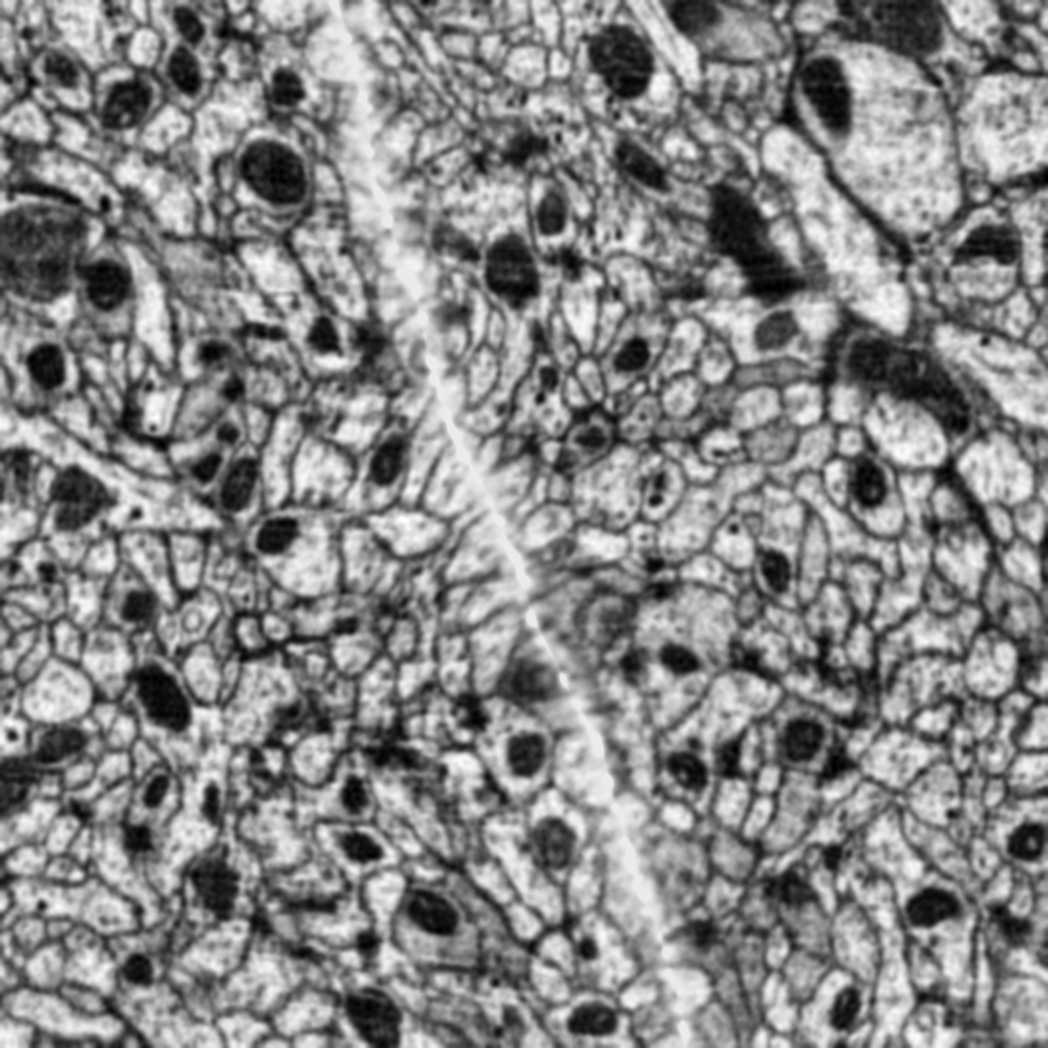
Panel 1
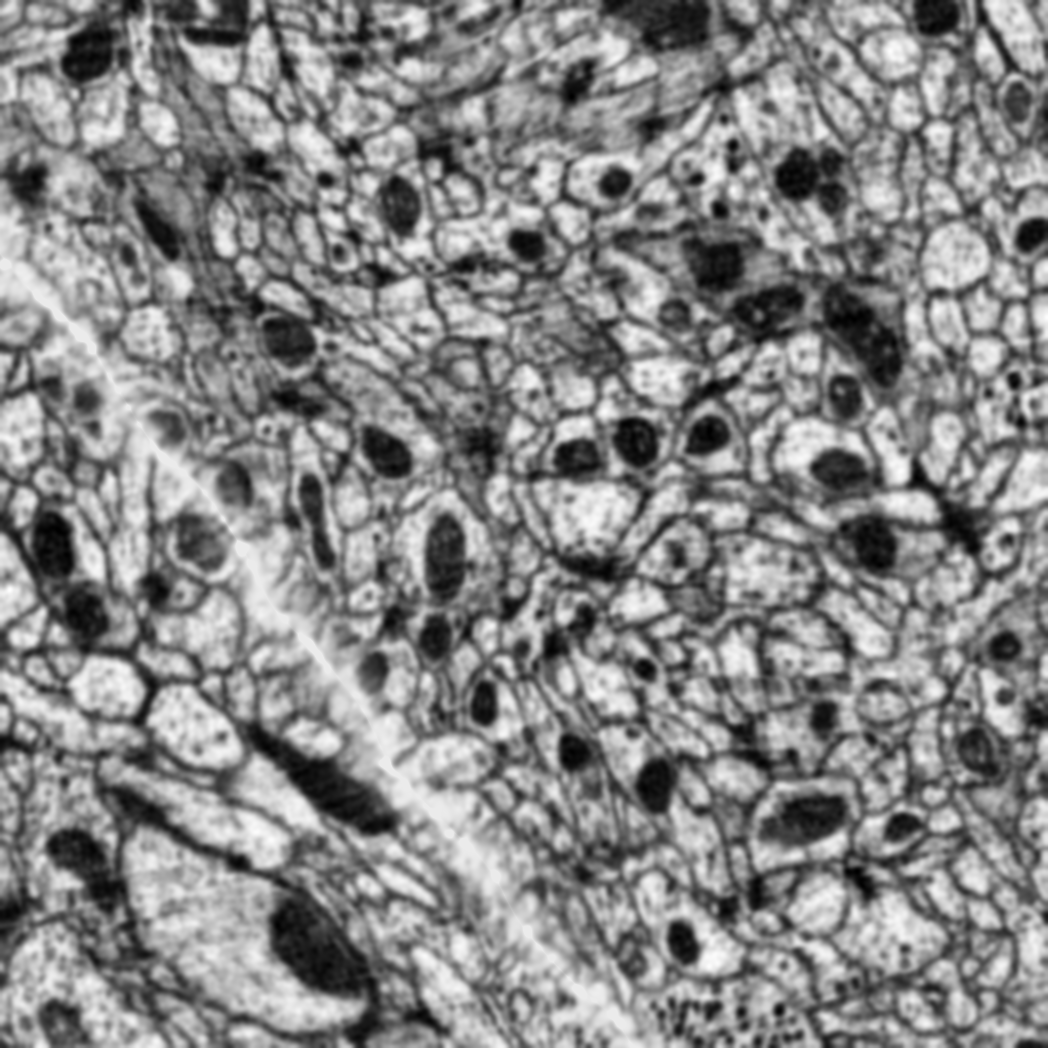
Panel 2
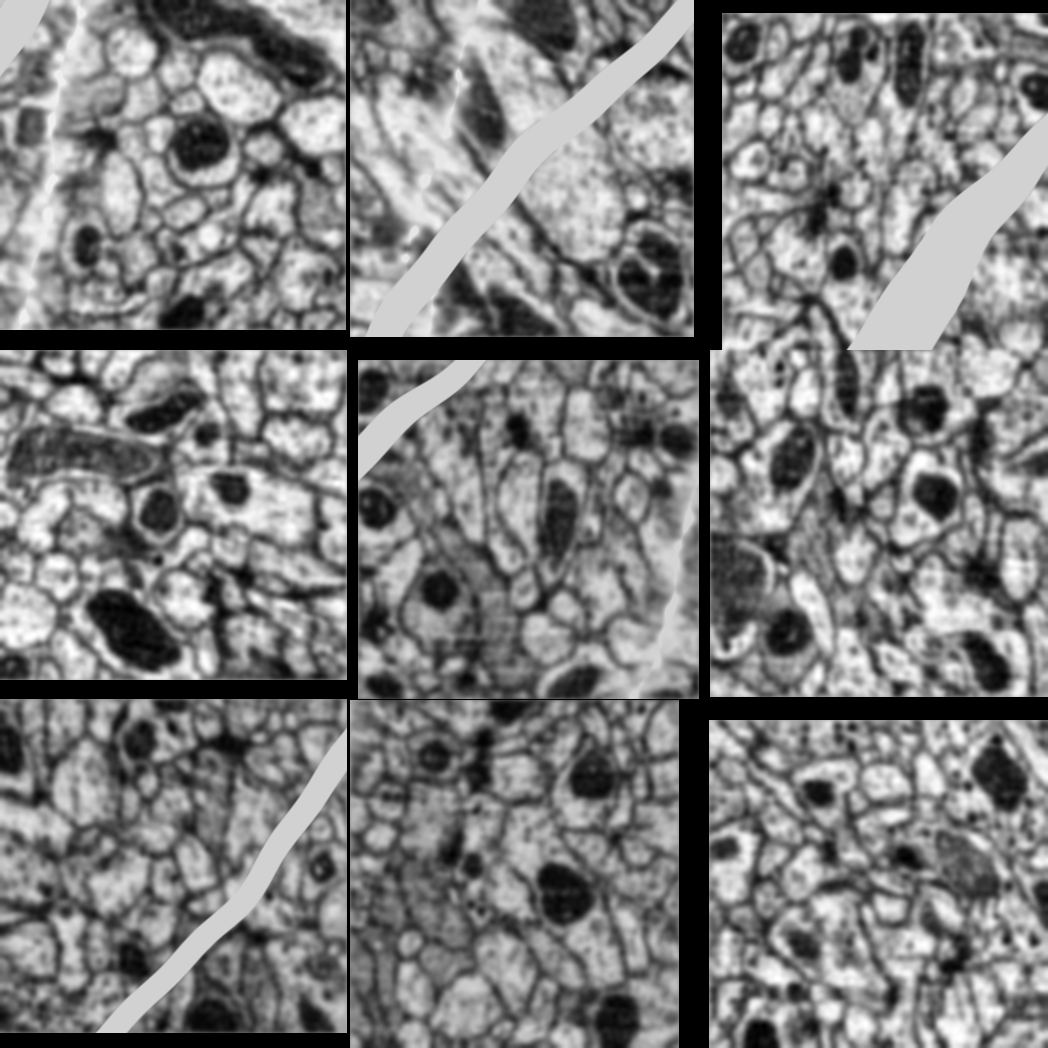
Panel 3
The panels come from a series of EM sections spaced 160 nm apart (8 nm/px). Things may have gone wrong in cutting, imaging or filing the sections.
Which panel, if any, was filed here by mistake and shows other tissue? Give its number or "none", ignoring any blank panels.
none

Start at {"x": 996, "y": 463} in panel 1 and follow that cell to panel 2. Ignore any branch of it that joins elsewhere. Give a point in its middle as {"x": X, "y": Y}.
{"x": 107, "y": 684}

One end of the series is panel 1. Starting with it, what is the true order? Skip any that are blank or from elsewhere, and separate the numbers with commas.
1, 3, 2

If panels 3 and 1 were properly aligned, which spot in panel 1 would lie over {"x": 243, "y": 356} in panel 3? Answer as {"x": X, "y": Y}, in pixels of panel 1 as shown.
{"x": 284, "y": 388}

